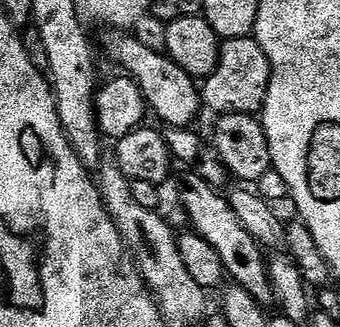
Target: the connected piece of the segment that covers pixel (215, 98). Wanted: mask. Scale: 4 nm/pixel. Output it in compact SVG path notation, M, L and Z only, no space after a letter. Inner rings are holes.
M253 36L235 38L222 43L219 62L209 76L204 77L200 85L201 99L204 107L213 114L247 114L260 113L267 102L267 90L271 82L271 66L267 62L267 54L263 54L263 46Z

